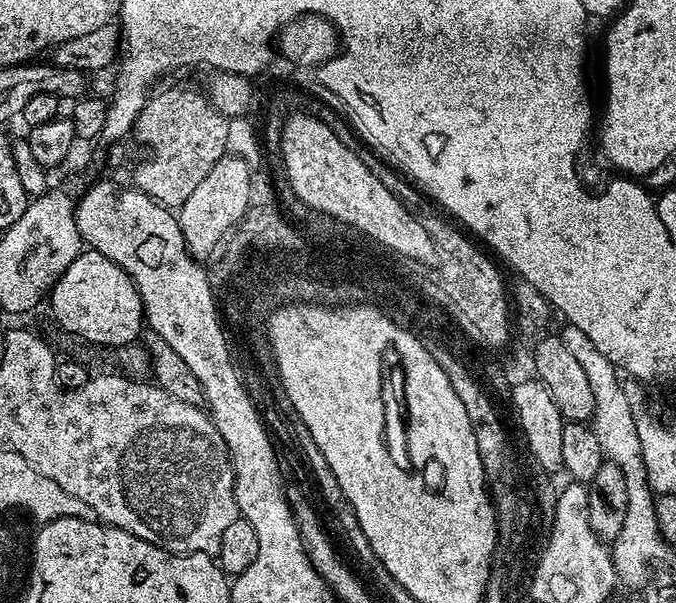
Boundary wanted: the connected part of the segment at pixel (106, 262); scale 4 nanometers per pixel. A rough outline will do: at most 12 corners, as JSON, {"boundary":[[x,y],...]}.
{"boundary":[[81,251],[51,289],[72,336],[111,350],[145,327],[134,281]]}

